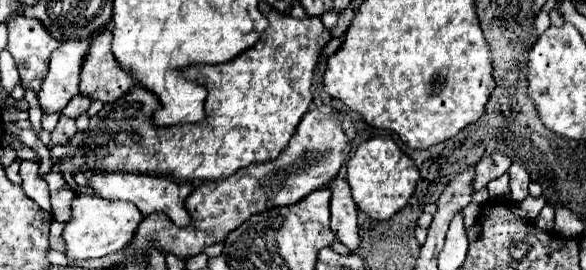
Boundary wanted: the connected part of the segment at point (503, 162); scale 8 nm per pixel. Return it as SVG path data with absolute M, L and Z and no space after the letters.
M494 154L492 158L482 158L478 164L476 164L476 174L474 174L474 192L482 190L488 186L488 182L496 180L498 176L502 176L504 172L508 172L510 168L510 158L508 156L500 156L500 154Z

